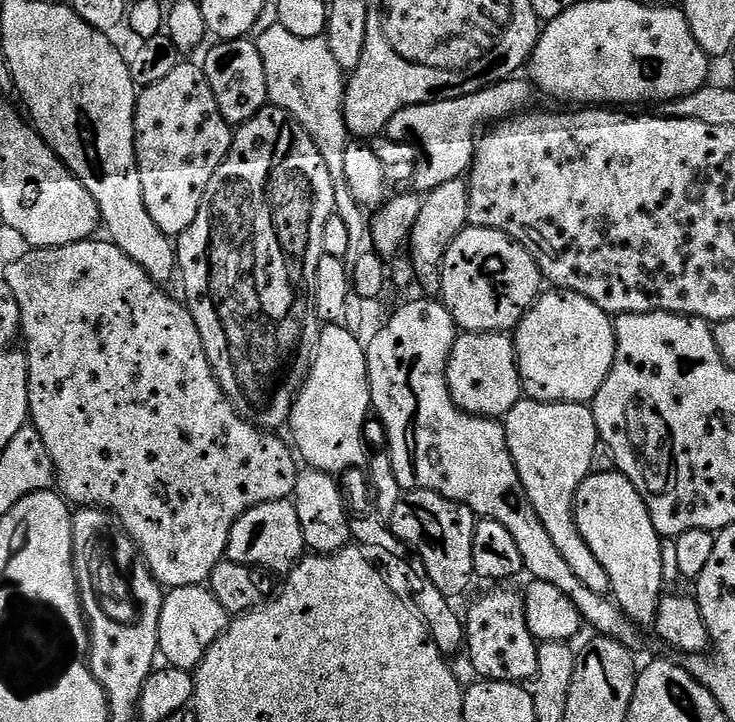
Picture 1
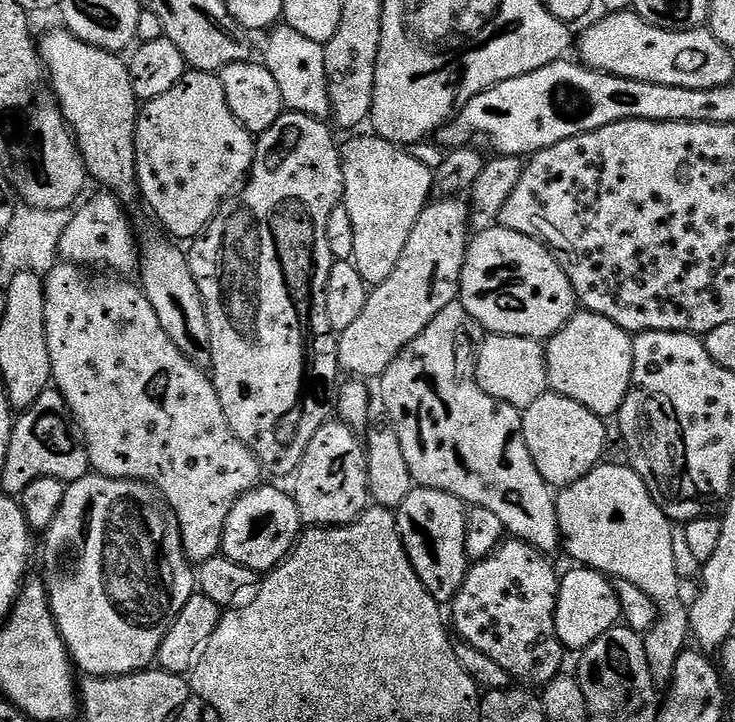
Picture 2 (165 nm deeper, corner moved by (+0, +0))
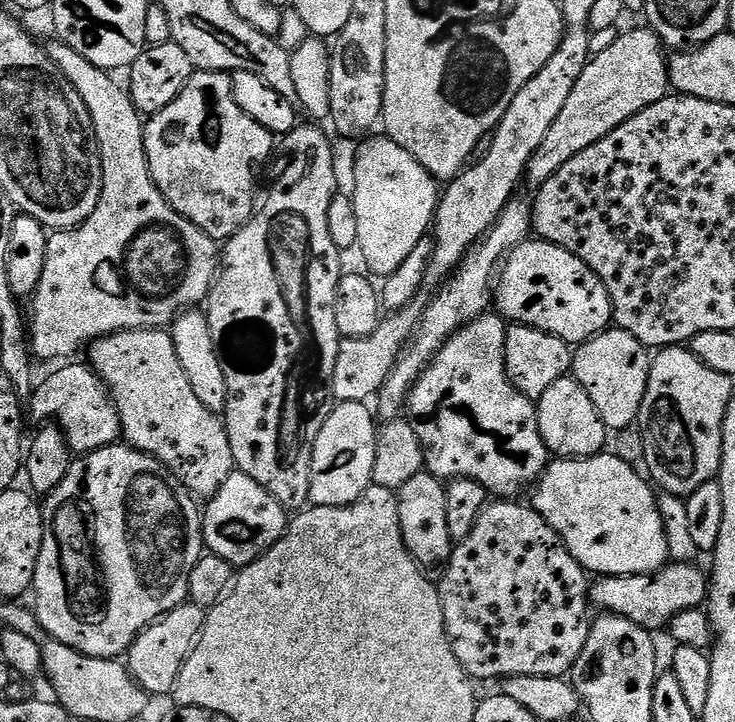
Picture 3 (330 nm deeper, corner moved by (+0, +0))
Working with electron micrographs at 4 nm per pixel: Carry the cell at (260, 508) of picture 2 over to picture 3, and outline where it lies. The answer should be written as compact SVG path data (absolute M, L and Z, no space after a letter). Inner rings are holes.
M234 470L226 482L207 501L208 509L202 512L202 531L207 551L218 558L226 558L234 566L254 562L274 542L282 538L288 528L289 513L254 478L244 472Z

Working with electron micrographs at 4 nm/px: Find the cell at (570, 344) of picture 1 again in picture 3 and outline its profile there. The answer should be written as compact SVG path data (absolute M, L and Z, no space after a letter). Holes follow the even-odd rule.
M612 326L575 349L570 375L580 383L582 390L586 390L586 394L590 394L590 402L594 402L594 410L598 410L604 427L615 430L628 428L631 424L633 427L639 421L642 398L650 382L651 365L649 349L638 342L634 334Z

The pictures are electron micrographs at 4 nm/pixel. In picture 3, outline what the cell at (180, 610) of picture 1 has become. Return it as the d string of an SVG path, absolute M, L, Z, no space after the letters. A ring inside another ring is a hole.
M185 602L179 604L174 610L170 610L160 620L145 630L133 642L126 653L126 665L132 678L144 689L149 697L164 696L171 693L176 686L176 679L186 662L186 658L192 652L200 631L204 628L205 609L197 604Z

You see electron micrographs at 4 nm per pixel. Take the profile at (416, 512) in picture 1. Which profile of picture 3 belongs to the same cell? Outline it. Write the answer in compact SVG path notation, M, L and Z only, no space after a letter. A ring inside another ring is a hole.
M426 470L414 474L414 478L410 478L410 482L406 482L406 486L402 486L398 490L398 522L402 526L402 538L406 542L406 550L417 564L425 570L439 569L447 564L452 556L454 542L450 538L450 529L446 522L446 484L445 481L439 480L438 477L430 475Z

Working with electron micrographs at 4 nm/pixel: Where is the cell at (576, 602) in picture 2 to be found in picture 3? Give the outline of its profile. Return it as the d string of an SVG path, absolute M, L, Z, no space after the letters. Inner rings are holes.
M669 562L663 568L650 574L637 576L602 576L591 585L590 600L600 607L599 611L614 616L624 616L639 628L659 633L659 628L667 629L672 619L682 610L699 608L708 598L709 577L695 563Z

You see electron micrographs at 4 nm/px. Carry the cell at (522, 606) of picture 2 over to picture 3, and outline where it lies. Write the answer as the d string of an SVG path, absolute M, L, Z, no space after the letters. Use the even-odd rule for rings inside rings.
M494 500L484 508L479 515L477 522L469 537L459 541L452 549L452 556L443 569L442 580L438 582L437 588L442 602L444 625L447 636L451 642L455 657L459 664L468 672L474 680L488 680L498 678L498 680L508 679L509 676L538 676L538 677L565 677L573 665L576 664L578 655L581 654L586 638L589 637L591 628L590 615L590 580L587 572L580 563L567 550L561 536L549 526L541 515L529 505L516 503L516 500Z

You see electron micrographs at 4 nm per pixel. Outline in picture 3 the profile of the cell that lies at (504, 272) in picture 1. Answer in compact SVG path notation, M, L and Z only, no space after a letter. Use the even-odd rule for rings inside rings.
M539 238L525 240L504 257L494 280L494 308L505 321L554 334L569 346L585 344L613 323L610 294L598 274L570 250Z

